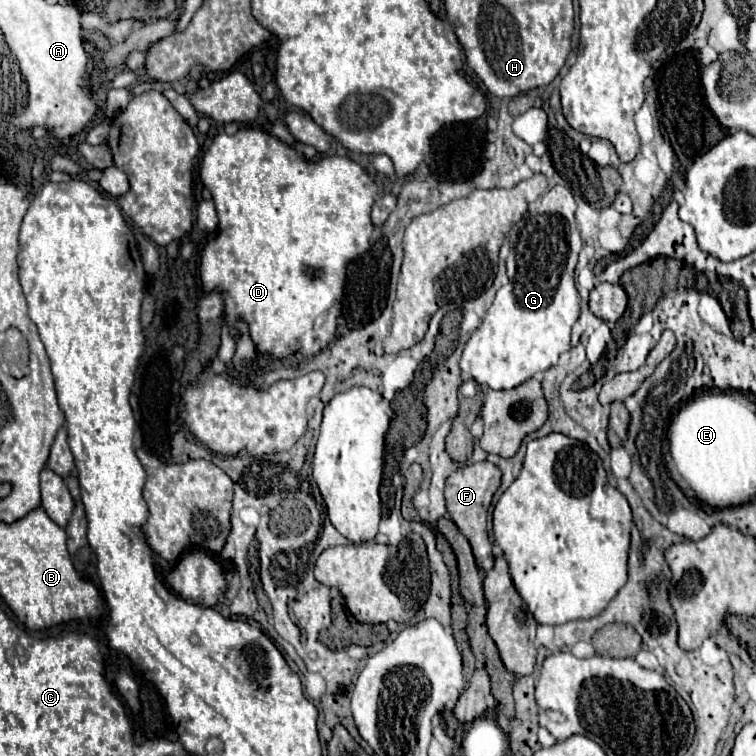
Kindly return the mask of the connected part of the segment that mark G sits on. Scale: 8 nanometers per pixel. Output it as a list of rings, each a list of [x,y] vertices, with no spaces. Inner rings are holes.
[[[554,186],[530,206],[528,214],[518,224],[518,240],[506,260],[510,282],[496,292],[496,298],[488,308],[480,328],[466,342],[460,360],[462,372],[470,374],[480,386],[488,386],[492,390],[516,388],[530,380],[536,372],[554,366],[560,354],[570,350],[570,330],[580,316],[580,296],[574,286],[574,268],[578,262],[578,252],[582,248],[574,212],[576,202],[572,198],[572,192],[564,186]]]

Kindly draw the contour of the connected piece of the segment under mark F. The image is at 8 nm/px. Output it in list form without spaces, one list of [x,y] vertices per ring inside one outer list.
[[[478,462],[478,464],[472,464],[472,466],[458,468],[446,480],[446,508],[448,508],[448,516],[460,528],[460,532],[470,540],[476,564],[482,570],[486,570],[486,572],[494,566],[492,544],[490,544],[488,532],[486,532],[486,518],[488,518],[486,508],[490,508],[492,496],[500,488],[500,478],[502,478],[502,474],[500,474],[500,470],[492,462]]]

